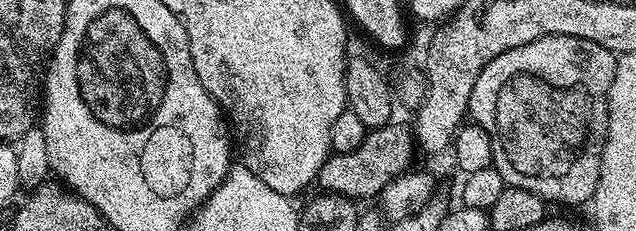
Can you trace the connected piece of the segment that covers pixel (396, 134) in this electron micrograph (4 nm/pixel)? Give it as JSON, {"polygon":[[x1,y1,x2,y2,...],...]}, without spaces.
{"polygon":[[391,123,379,129,369,130,364,143,360,143,356,151,331,152,324,167,320,167,318,172,317,188,320,187,319,190,328,193,339,193,340,196,351,199,377,198,388,182,413,166,410,164,414,161,414,153,416,154,416,138,407,126,405,129,402,125]]}

